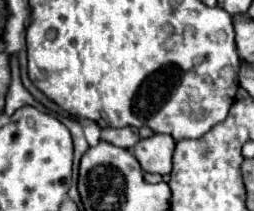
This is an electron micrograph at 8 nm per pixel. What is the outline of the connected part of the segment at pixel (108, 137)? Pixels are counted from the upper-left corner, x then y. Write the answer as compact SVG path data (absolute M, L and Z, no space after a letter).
M107 126L101 130L101 140L111 142L119 148L131 148L131 146L135 146L135 142L139 142L139 130L131 128L131 126L125 126L125 128Z

